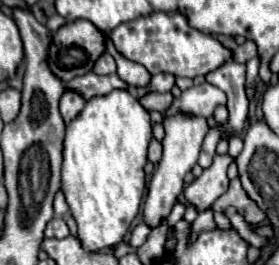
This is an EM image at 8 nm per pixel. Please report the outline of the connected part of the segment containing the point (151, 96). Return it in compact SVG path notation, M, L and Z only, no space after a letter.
M171 92L148 93L148 95L144 95L144 97L140 99L140 103L142 103L148 111L160 111L160 113L164 113L172 104L173 100L174 97Z

